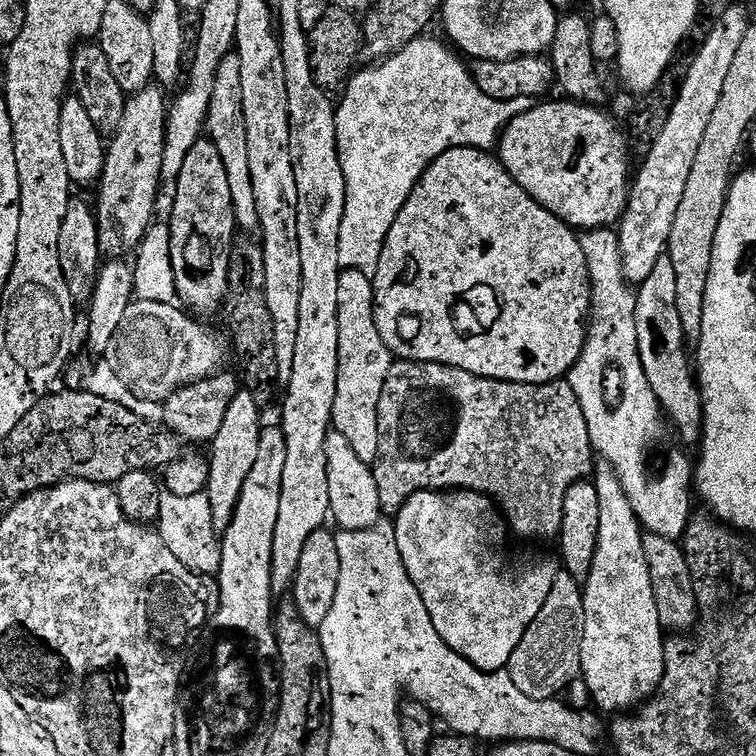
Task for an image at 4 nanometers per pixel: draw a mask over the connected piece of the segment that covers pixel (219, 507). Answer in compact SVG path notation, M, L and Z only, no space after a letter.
M246 390L237 391L230 402L230 410L222 422L222 430L210 442L212 456L208 465L208 486L206 494L210 498L210 510L214 514L214 526L217 533L223 534L234 518L238 506L239 495L242 494L243 483L257 461L260 431L260 416L262 409L256 405L254 398Z

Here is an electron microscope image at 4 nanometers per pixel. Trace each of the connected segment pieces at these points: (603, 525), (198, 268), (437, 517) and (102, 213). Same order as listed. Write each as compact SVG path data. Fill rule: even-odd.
M606 462L594 468L594 483L598 490L598 546L587 580L583 581L584 594L584 637L580 671L588 684L588 691L597 709L619 713L632 710L647 701L659 689L664 677L665 629L660 627L658 602L654 598L654 586L650 578L650 566L644 553L645 533L634 506L623 489L618 474Z
M202 138L190 146L190 154L186 154L175 180L172 220L167 225L176 295L179 303L193 313L212 312L215 308L217 311L228 289L230 254L238 236L238 225L230 198L230 182L226 182L226 168L212 140Z
M429 490L426 492L411 493L405 500L408 501L405 502L400 513L397 514L396 520L394 519L398 554L402 554L402 562L410 574L414 586L422 594L422 602L426 602L426 610L430 614L430 622L434 622L435 629L438 630L442 641L446 642L450 650L457 652L458 655L469 660L477 668L485 670L503 669L512 660L512 655L518 646L518 642L522 642L522 638L526 634L526 630L534 622L534 618L538 618L538 614L542 610L542 606L546 602L546 598L558 578L558 574L562 571L561 561L556 558L553 558L553 560L540 560L537 564L524 564L521 568L515 568L514 565L508 564L507 558L504 557L503 544L504 539L510 536L510 529L503 515L498 511L497 505L494 503L492 497L484 496L481 492L469 492L467 490Z
M149 86L141 92L131 93L127 97L125 116L115 133L110 136L104 154L104 173L100 175L98 189L100 197L94 200L96 225L100 231L100 251L105 257L120 258L127 248L136 250L141 240L154 223L152 215L156 212L156 195L160 192L160 172L164 167L164 132L168 128L169 101L164 101L165 89L160 86Z

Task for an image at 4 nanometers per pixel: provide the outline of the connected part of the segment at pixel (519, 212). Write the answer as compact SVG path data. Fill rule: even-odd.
M451 148L451 149L450 149L450 150L449 150L449 151L448 151L448 152L444 152L444 153L442 153L442 155L441 155L441 156L440 156L440 157L439 157L439 158L437 158L437 159L436 159L436 161L435 161L435 162L433 162L433 164L429 164L429 165L428 165L428 168L427 168L427 169L426 169L426 170L425 170L425 172L424 172L424 177L423 177L423 178L422 178L422 179L420 179L420 180L419 180L419 182L418 182L418 183L417 183L417 184L416 184L416 185L415 185L415 186L414 186L414 190L413 190L413 191L412 191L412 192L411 192L411 193L410 193L410 194L409 194L409 195L408 195L408 201L407 201L407 202L406 202L406 203L404 203L404 205L403 205L403 206L402 206L402 210L401 210L401 211L400 211L400 213L399 213L399 214L398 214L398 218L394 218L394 226L390 226L390 234L389 234L389 235L388 235L388 237L387 237L387 238L386 238L386 239L385 239L385 240L384 240L384 245L383 245L383 246L382 246L382 250L381 250L381 251L380 251L380 257L379 257L379 258L378 258L378 262L377 262L377 263L376 263L376 267L375 267L375 269L374 269L374 279L373 279L373 280L372 280L372 289L373 289L373 290L374 290L374 294L375 294L375 295L376 295L376 325L377 325L377 326L378 326L378 334L382 334L382 342L383 342L383 343L384 343L384 345L386 345L386 346L387 346L387 347L388 347L388 351L389 351L389 352L391 352L391 353L392 353L392 355L393 355L393 357L396 357L396 358L399 358L399 359L400 359L400 356L401 356L401 358L402 358L402 359L404 359L404 360L417 360L417 362L418 362L418 363L417 363L417 365L420 365L420 366L423 366L423 365L426 365L426 364L444 364L444 365L445 365L445 366L446 366L446 367L448 367L448 368L461 368L461 369L462 369L462 370L466 370L466 371L467 371L467 372L469 372L469 373L470 373L470 374L474 374L474 375L475 375L475 376L484 376L484 377L485 377L485 378L487 378L487 380L504 380L504 381L506 381L506 383L507 383L507 384L549 384L549 383L550 383L550 382L554 382L554 381L555 381L555 380L562 380L562 379L565 379L565 377L567 377L567 374L568 374L568 372L569 372L569 371L570 371L570 369L572 369L572 367L574 367L574 366L575 366L575 365L576 365L576 363L577 363L577 362L578 362L578 358L579 358L579 357L580 357L580 355L581 355L581 354L582 354L582 350L583 350L583 349L584 349L584 341L585 341L585 340L587 340L587 339L588 339L588 325L589 325L589 323L590 323L590 317L591 317L591 314L592 314L592 287L591 287L591 286L590 286L590 274L589 274L589 273L588 273L588 271L587 271L587 270L586 270L586 254L582 254L582 246L581 246L581 245L580 245L580 237L579 237L579 235L577 235L577 233L576 233L576 232L575 232L575 231L573 231L573 229L571 229L571 228L569 228L569 227L568 227L568 225L567 225L567 224L565 224L565 223L564 223L564 221L563 221L563 220L559 220L559 219L558 219L558 218L557 218L557 216L556 216L556 215L555 215L555 214L554 214L554 213L552 213L552 212L551 212L551 211L550 211L550 210L546 210L546 209L545 209L545 208L543 208L543 206L541 206L541 204L540 204L540 203L538 203L538 202L537 202L537 201L536 201L536 199L534 199L534 197L533 197L533 196L531 196L531 195L530 195L530 194L526 194L526 190L522 190L522 186L518 186L518 182L517 182L517 181L516 181L516 180L515 180L515 179L514 179L514 177L513 177L513 176L511 176L511 175L510 175L510 174L509 174L509 172L507 172L507 171L506 171L506 169L505 169L505 168L504 168L504 166L503 166L503 164L501 164L501 163L500 163L500 161L499 161L499 159L497 159L497 157L496 157L496 156L495 156L495 155L493 155L493 153L492 153L492 152L491 152L491 151L488 151L488 150L481 150L481 149L479 149L479 148Z

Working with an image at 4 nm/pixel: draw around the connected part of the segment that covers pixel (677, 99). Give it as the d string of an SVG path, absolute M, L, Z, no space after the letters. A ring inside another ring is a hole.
M738 2L711 25L704 45L695 49L694 66L690 67L684 83L675 93L663 133L650 154L643 157L641 164L644 165L631 181L628 208L618 225L622 266L629 282L650 278L658 258L667 253L674 214L678 214L678 205L682 203L686 181L690 179L690 170L694 167L694 157L698 155L698 146L702 146L710 114L714 114L714 106L718 106L718 98L722 98L726 74L730 74L730 66L742 47L742 38L746 38L749 23L747 10L743 8L743 3Z

